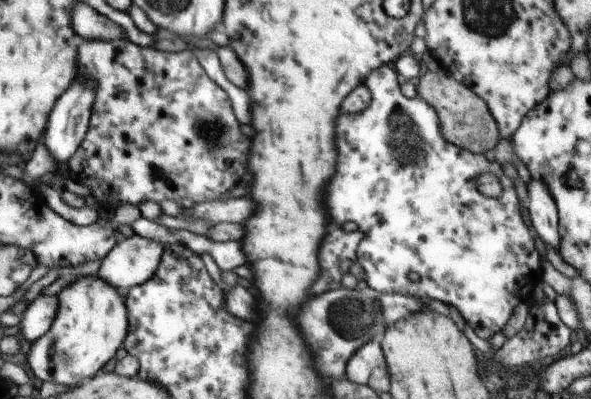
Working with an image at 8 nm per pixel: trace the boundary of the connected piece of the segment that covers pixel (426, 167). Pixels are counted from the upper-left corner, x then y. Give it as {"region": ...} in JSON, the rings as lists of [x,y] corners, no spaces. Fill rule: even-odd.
{"region":[[[392,64],[383,65],[376,68],[376,70],[372,70],[363,83],[370,90],[370,104],[362,110],[362,113],[342,114],[342,118],[338,118],[338,138],[336,138],[336,144],[338,144],[338,170],[336,170],[336,176],[332,178],[332,182],[326,188],[326,204],[328,204],[328,210],[330,210],[330,218],[334,220],[334,224],[341,227],[346,222],[354,222],[358,227],[358,231],[364,234],[364,238],[358,244],[356,254],[357,262],[366,272],[365,280],[368,283],[369,291],[375,291],[379,294],[399,293],[412,297],[432,298],[432,300],[439,300],[447,307],[454,306],[479,338],[489,340],[494,334],[503,330],[508,320],[510,320],[514,308],[518,304],[529,300],[532,291],[536,288],[536,284],[538,282],[542,283],[541,256],[536,250],[530,226],[526,226],[526,222],[522,218],[520,200],[518,200],[517,196],[518,189],[515,188],[515,183],[504,174],[502,165],[496,161],[490,162],[482,154],[472,153],[462,147],[446,142],[442,132],[440,132],[440,120],[438,120],[436,110],[430,108],[430,104],[418,96],[406,98],[400,91],[401,82],[402,80]],[[484,172],[492,172],[500,180],[500,184],[502,184],[502,196],[500,198],[484,196],[478,190],[476,180]],[[411,272],[418,274],[420,282],[412,282],[409,279]]]}

